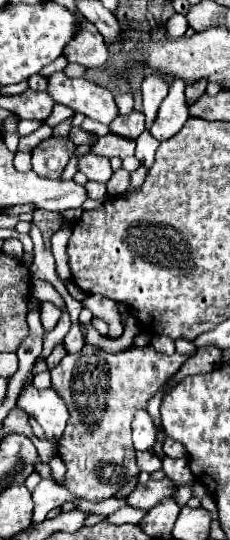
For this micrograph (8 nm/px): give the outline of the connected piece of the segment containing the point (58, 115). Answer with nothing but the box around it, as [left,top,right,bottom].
[45,103,75,128]

